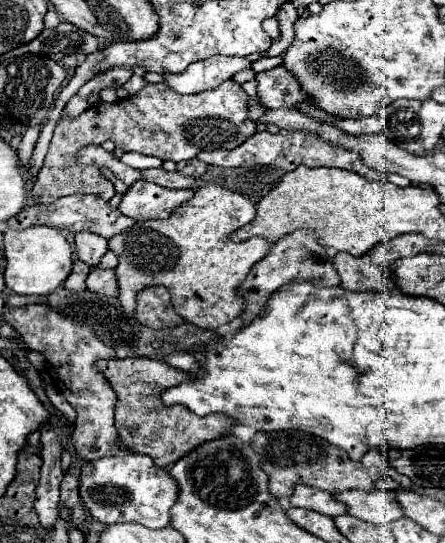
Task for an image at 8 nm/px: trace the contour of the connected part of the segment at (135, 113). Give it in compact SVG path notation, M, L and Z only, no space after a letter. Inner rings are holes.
M226 80L214 90L190 96L176 94L164 82L148 84L138 94L114 104L96 102L76 118L62 114L54 128L50 150L36 176L32 194L38 204L52 204L62 196L78 192L102 194L102 198L110 200L116 193L112 182L100 174L98 166L78 162L78 152L90 144L112 140L116 148L126 152L134 150L160 160L182 162L196 158L202 150L236 148L254 132L256 124L248 118L248 94L234 80Z

